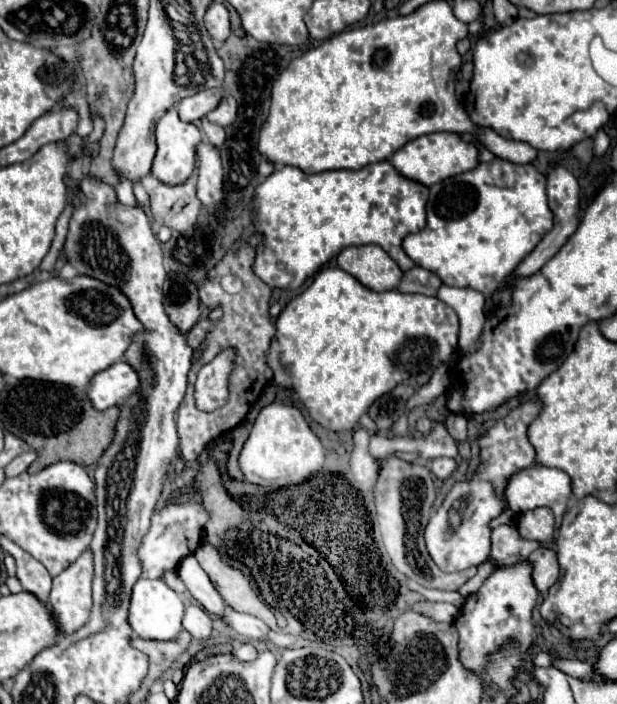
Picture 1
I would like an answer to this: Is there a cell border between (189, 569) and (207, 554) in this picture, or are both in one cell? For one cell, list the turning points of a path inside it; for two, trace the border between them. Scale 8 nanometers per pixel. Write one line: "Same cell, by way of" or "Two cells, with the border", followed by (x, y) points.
Two cells, with the border (194, 555), (198, 559), (199, 565), (209, 575), (209, 579), (215, 584), (226, 605)

